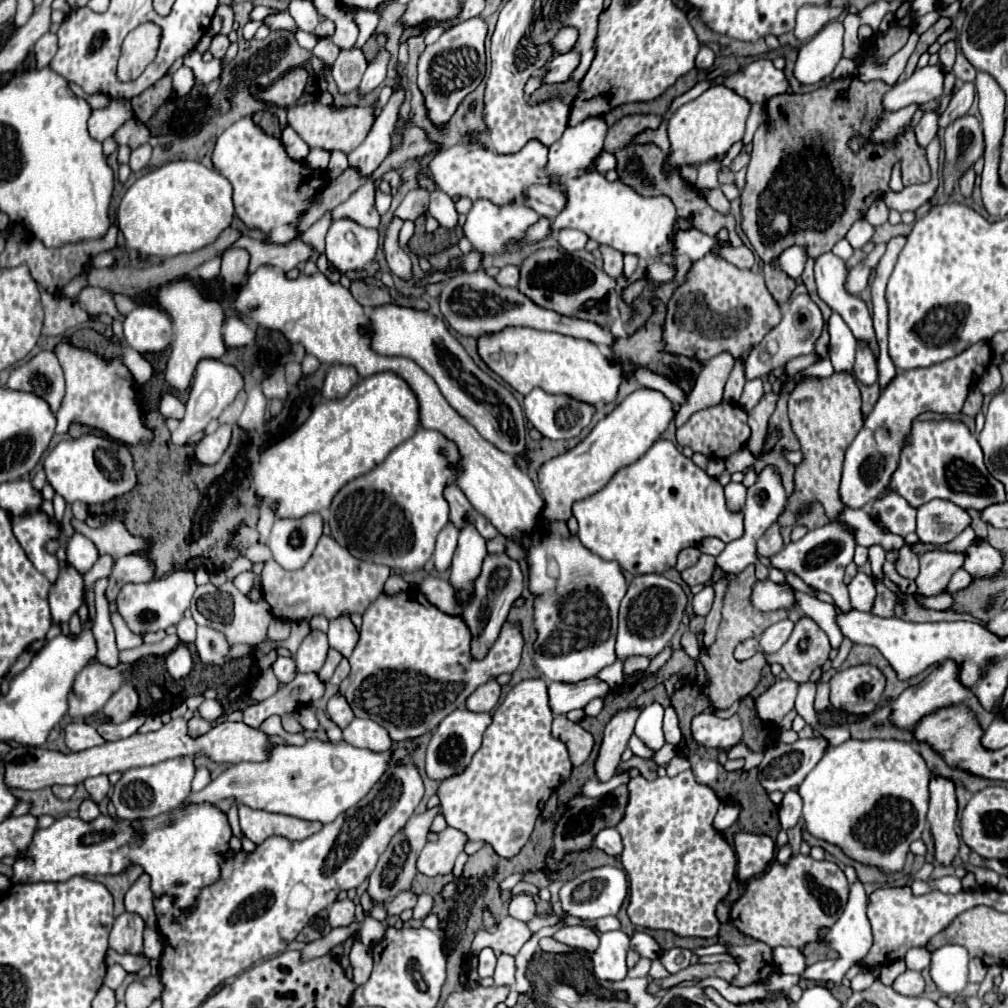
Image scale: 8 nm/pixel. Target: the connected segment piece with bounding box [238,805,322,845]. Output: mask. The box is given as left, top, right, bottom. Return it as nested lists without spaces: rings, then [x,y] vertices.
[[[240,805],[238,813],[240,813],[242,833],[258,845],[272,835],[282,835],[290,841],[300,841],[314,835],[322,827],[322,823],[318,821],[304,821],[290,815],[254,811],[254,809],[248,809],[246,805]]]

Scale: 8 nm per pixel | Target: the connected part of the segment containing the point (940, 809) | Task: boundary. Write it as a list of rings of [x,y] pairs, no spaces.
[[[932,775],[930,779],[930,811],[928,821],[932,827],[932,837],[936,845],[936,859],[942,865],[950,865],[958,851],[958,835],[954,829],[958,813],[956,793],[952,779]]]

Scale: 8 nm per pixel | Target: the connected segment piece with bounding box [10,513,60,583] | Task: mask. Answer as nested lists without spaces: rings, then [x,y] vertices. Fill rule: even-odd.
[[[36,513],[28,517],[10,517],[10,521],[18,543],[22,545],[34,567],[54,583],[58,577],[58,559],[56,555],[50,555],[46,551],[46,543],[52,537],[58,537],[60,533],[58,525],[50,521],[46,513]]]

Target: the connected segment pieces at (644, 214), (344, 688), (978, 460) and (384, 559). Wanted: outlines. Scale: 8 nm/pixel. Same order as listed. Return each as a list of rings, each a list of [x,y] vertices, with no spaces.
[[[590,117],[576,127],[568,127],[564,135],[554,145],[550,145],[548,165],[540,171],[540,177],[548,177],[550,183],[564,187],[566,193],[564,209],[550,221],[552,233],[558,233],[564,227],[580,229],[598,243],[606,243],[622,253],[636,253],[642,259],[674,255],[698,261],[710,253],[718,241],[716,237],[710,237],[698,229],[676,233],[676,239],[672,239],[676,207],[668,197],[640,197],[624,183],[610,183],[602,173],[592,169],[594,161],[602,153],[606,129],[608,125],[602,117]]]
[[[402,591],[398,595],[380,595],[364,613],[360,627],[360,641],[350,657],[352,675],[342,681],[340,693],[346,697],[356,717],[372,719],[386,727],[392,741],[418,739],[426,731],[438,727],[438,723],[454,709],[464,707],[464,699],[482,683],[494,679],[500,673],[514,673],[520,663],[522,635],[518,623],[504,623],[504,629],[490,649],[484,661],[472,661],[470,657],[470,633],[460,617],[440,613],[420,591]]]
[[[916,421],[912,427],[910,443],[900,455],[900,465],[892,475],[890,489],[900,489],[912,505],[920,507],[930,499],[946,499],[954,505],[968,509],[984,509],[984,505],[1006,501],[1006,491],[984,467],[982,449],[976,437],[960,421]]]
[[[420,427],[414,437],[400,443],[370,473],[346,483],[328,509],[332,539],[356,559],[382,563],[390,569],[414,573],[434,553],[436,535],[448,525],[444,487],[460,475],[460,451],[440,431]]]

